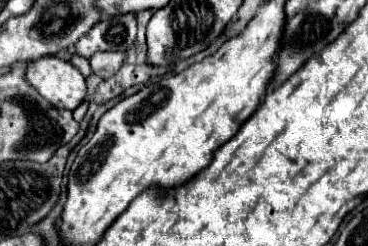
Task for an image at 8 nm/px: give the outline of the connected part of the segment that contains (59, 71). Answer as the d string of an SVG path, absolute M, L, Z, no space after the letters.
M42 57L38 61L30 61L26 79L58 109L74 111L86 99L84 75L64 59Z

